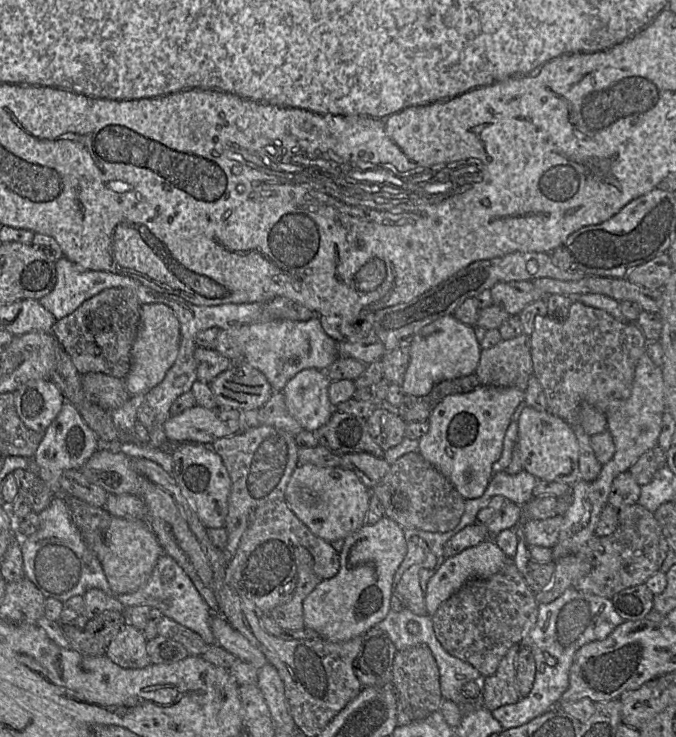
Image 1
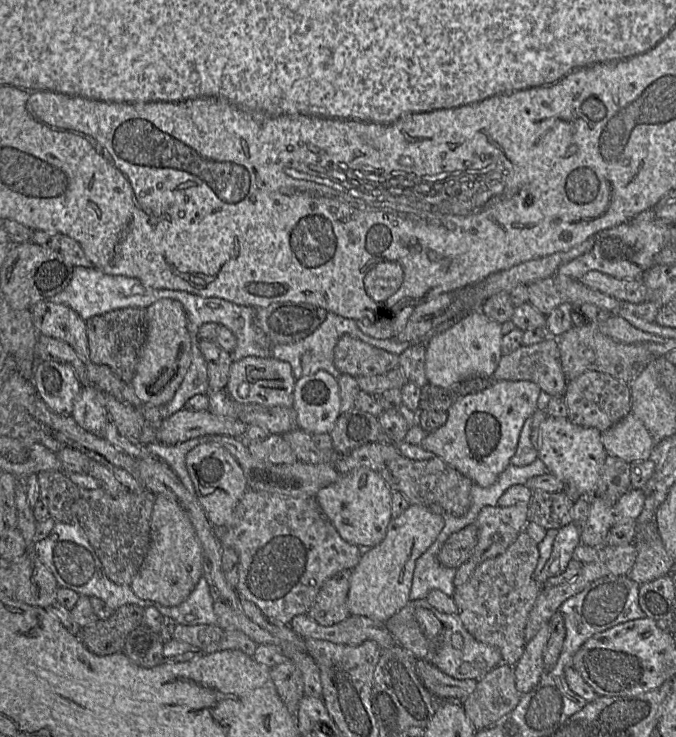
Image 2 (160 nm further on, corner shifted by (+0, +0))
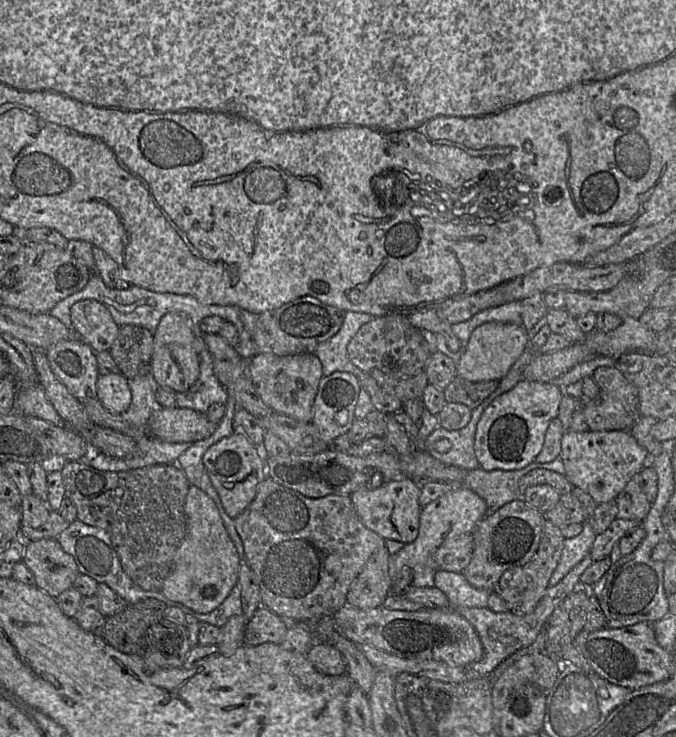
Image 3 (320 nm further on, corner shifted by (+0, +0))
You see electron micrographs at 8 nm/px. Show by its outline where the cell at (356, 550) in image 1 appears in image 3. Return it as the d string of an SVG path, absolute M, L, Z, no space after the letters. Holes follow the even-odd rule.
M459 486L422 507L417 538L392 554L389 559L391 595L404 596L410 586L434 587L433 557L448 541L463 534L473 534L478 524L488 515L488 507L471 489Z

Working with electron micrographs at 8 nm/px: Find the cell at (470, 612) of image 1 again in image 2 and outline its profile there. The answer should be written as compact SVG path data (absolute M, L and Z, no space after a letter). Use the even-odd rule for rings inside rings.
M521 532L504 553L481 562L468 581L451 595L464 628L476 640L498 648L503 664L514 666L523 655L525 628L540 591L535 579L539 558L538 543Z

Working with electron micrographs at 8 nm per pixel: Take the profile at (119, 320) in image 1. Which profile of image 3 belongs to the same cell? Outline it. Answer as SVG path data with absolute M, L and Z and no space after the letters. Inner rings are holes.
M119 326L118 336L109 353L128 380L133 380L139 373L145 375L150 371L153 334L141 326Z

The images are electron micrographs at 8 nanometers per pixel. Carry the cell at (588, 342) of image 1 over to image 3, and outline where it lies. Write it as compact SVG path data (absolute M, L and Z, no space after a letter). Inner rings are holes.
M635 474L615 498L618 518L643 522L648 515L651 503L640 487L640 474Z

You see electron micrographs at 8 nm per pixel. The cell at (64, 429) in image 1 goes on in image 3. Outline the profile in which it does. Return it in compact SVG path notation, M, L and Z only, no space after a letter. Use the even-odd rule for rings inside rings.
M121 373L99 376L97 399L114 415L122 415L129 408L132 393L128 379Z

